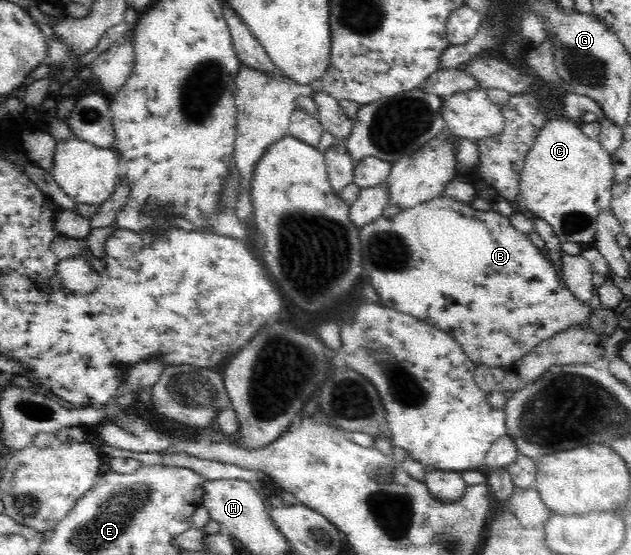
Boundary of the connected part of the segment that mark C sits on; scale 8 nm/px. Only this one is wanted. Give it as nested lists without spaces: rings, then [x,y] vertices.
[[[551,119],[535,138],[535,144],[529,150],[525,158],[525,166],[521,170],[519,192],[523,196],[522,209],[548,222],[561,242],[593,244],[596,238],[598,214],[611,208],[613,176],[615,171],[611,154],[600,145],[598,139],[589,138],[578,123],[569,119]]]

